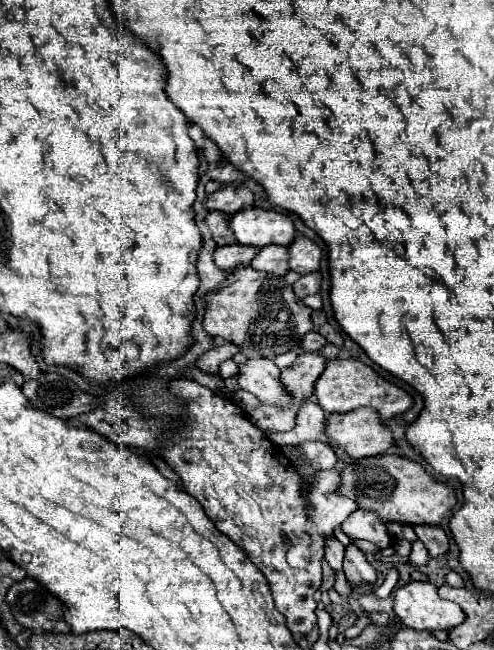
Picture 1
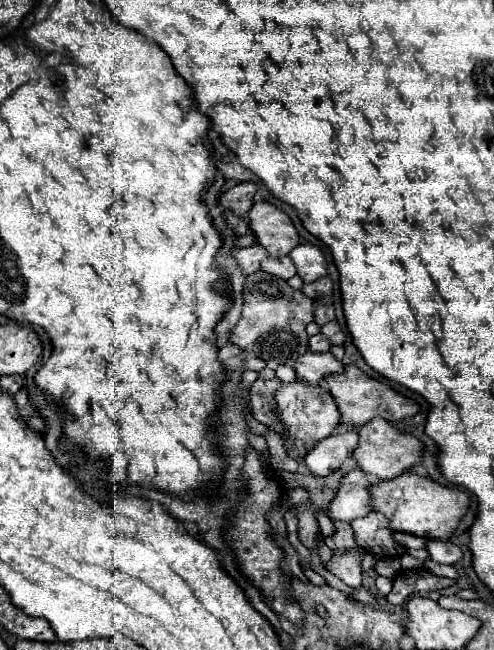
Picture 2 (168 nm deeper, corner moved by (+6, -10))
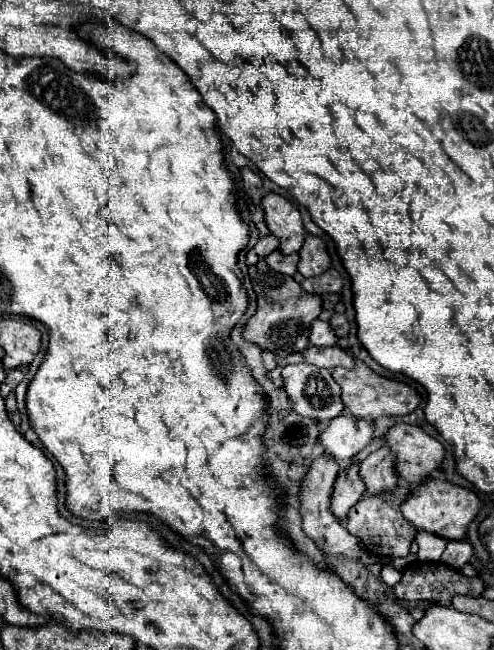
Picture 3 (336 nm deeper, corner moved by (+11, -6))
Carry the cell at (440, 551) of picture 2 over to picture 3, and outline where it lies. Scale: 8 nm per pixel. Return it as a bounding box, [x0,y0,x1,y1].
[440,540,472,570]

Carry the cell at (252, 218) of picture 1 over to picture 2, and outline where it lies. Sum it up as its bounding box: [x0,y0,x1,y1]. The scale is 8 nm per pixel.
[251,202,299,258]

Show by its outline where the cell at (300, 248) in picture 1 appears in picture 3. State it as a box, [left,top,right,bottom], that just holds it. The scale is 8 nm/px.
[298,236,330,278]

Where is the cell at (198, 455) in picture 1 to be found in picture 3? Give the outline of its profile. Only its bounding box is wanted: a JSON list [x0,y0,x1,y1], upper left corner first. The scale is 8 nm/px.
[360,448,398,496]

